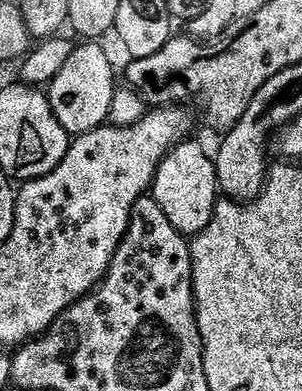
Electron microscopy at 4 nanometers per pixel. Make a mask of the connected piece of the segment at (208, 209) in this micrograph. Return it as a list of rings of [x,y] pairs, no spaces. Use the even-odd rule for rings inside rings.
[[[186,139],[165,156],[163,163],[159,163],[157,174],[153,180],[151,196],[155,203],[167,215],[171,227],[179,231],[186,239],[192,239],[201,233],[211,215],[215,211],[219,200],[219,186],[217,183],[217,166],[214,158],[194,139]]]

